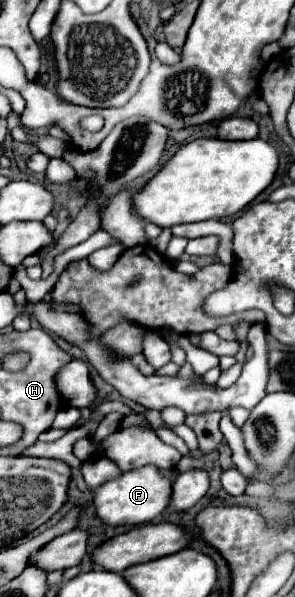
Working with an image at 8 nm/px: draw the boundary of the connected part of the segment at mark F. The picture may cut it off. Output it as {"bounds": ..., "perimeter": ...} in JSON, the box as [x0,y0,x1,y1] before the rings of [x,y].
{"bounds":[95,465,173,525],"perimeter":[[[143,465],[133,471],[125,471],[121,477],[103,483],[101,487],[95,489],[95,507],[97,515],[107,523],[107,525],[141,525],[153,521],[157,515],[165,513],[169,509],[171,501],[171,485],[173,479],[163,475],[159,467],[155,465]]]}

